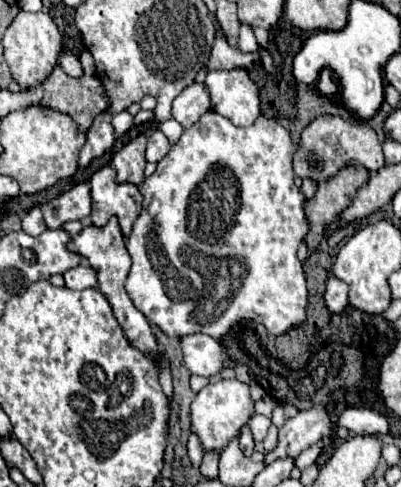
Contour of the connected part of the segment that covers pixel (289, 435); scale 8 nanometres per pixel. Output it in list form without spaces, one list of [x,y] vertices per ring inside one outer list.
[[[326,404],[312,406],[306,412],[298,412],[294,418],[288,418],[286,424],[278,432],[278,446],[266,454],[264,462],[270,464],[278,458],[292,456],[296,458],[302,450],[318,442],[322,436],[334,432],[334,424],[326,414]]]

